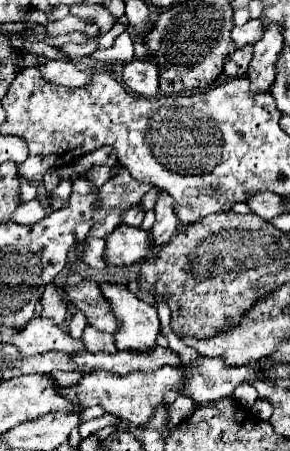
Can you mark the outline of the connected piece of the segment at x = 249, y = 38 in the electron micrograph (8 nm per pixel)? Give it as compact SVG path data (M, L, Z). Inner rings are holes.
M250 19L242 27L234 27L232 29L232 41L236 43L236 47L248 45L248 43L256 43L262 35L264 35L264 27L262 27L260 19Z

